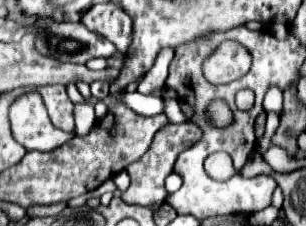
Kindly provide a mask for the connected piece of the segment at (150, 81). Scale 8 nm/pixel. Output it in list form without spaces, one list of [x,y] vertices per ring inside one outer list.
[[[165,48],[165,52],[161,52],[157,56],[153,68],[141,78],[141,82],[139,82],[139,92],[141,94],[153,94],[155,90],[159,90],[159,88],[165,86],[167,70],[169,70],[171,60],[173,60],[173,50],[171,48]]]

